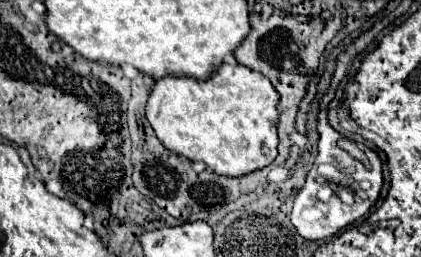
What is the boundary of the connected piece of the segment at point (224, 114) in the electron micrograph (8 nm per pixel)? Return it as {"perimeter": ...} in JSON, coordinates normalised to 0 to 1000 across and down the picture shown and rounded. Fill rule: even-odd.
{"perimeter":[[[527,249],[494,311],[380,304],[366,319],[347,467],[380,553],[413,599],[489,630],[513,677],[580,685],[651,630],[660,584],[660,358],[618,280],[575,249]]]}

